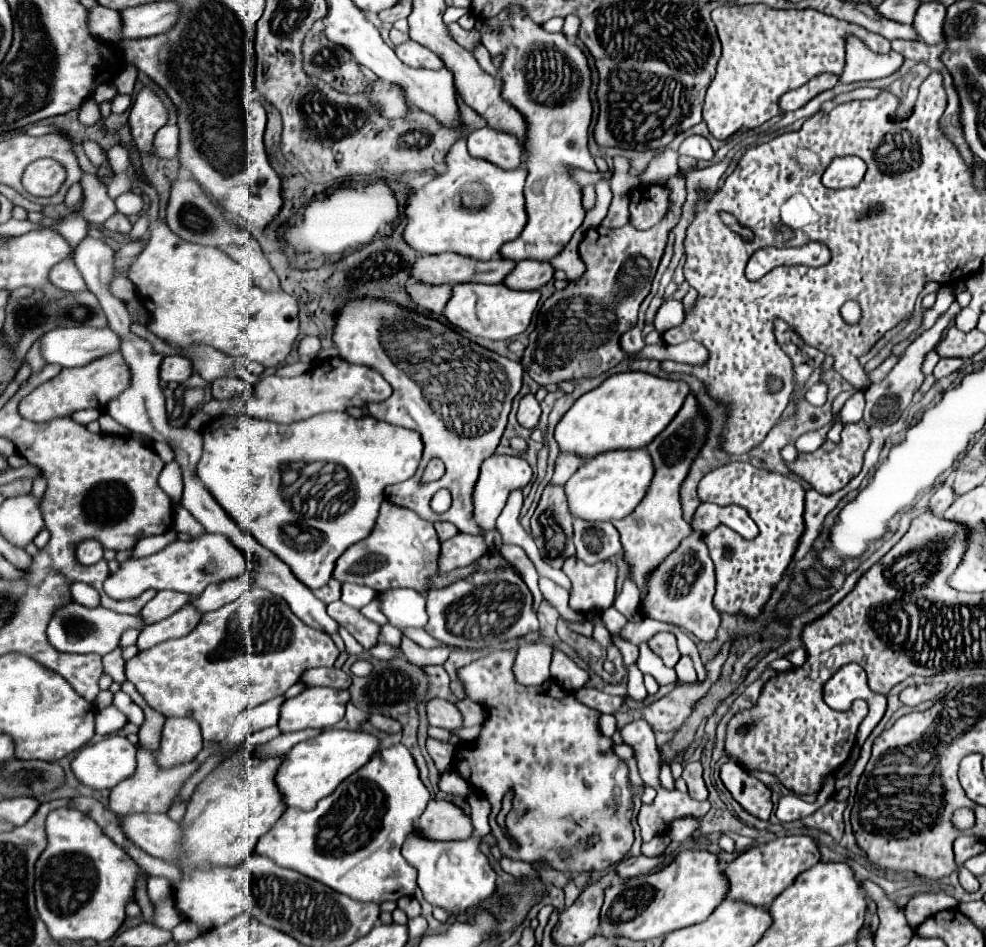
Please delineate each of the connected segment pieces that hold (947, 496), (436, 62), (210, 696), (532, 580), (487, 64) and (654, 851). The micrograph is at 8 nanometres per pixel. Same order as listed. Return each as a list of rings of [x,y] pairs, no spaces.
[[[940,487],[934,491],[932,499],[930,499],[930,509],[934,511],[934,515],[944,515],[944,511],[952,505],[954,501],[954,491],[952,487]]]
[[[406,41],[402,45],[396,47],[396,55],[402,63],[410,65],[410,67],[424,67],[424,69],[442,69],[444,63],[442,59],[438,59],[438,55],[434,51],[430,51],[428,47],[414,43],[414,41]]]
[[[258,587],[248,589],[236,601],[202,615],[202,621],[184,637],[164,641],[136,657],[126,661],[126,679],[136,685],[144,701],[162,713],[164,717],[190,717],[200,729],[204,741],[224,741],[226,727],[240,711],[248,707],[258,707],[274,697],[284,695],[304,671],[314,667],[332,667],[338,657],[338,649],[330,635],[306,627],[288,607],[288,603],[278,603],[270,591]]]
[[[504,545],[500,553],[512,565],[512,569],[524,579],[528,589],[532,591],[532,595],[534,595],[534,611],[536,611],[540,607],[540,603],[542,603],[542,593],[538,589],[538,573],[536,573],[534,563],[528,559],[524,549],[520,549],[516,545]]]
[[[479,45],[474,49],[472,55],[474,55],[474,59],[478,61],[478,65],[480,65],[482,69],[486,69],[490,75],[498,75],[498,69],[494,67],[494,63],[492,63],[492,59],[490,59],[490,53],[486,51],[483,45]]]
[[[668,835],[656,836],[651,841],[642,844],[642,854],[648,857],[657,856],[664,852],[670,842]]]

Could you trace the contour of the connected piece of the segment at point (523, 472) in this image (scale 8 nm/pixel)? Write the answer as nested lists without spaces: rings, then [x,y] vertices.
[[[492,455],[480,467],[480,477],[474,489],[474,519],[482,529],[494,529],[496,519],[502,513],[510,491],[524,489],[532,479],[532,469],[522,457],[514,455]]]

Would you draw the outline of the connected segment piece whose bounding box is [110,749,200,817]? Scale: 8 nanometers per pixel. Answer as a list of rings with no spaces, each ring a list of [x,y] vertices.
[[[140,749],[136,753],[138,759],[138,767],[136,773],[132,777],[128,777],[126,781],[118,783],[112,793],[110,793],[110,809],[114,813],[118,813],[120,817],[124,815],[134,815],[134,813],[166,813],[174,801],[174,797],[180,793],[182,785],[200,769],[198,761],[190,761],[190,763],[182,763],[180,767],[158,767],[154,755],[146,749]]]

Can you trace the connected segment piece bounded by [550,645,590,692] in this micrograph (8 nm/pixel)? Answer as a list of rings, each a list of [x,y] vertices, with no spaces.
[[[552,645],[552,649],[554,649],[554,655],[552,655],[552,665],[550,665],[551,677],[570,692],[583,688],[590,679],[589,671],[576,667],[576,663],[556,645]]]

